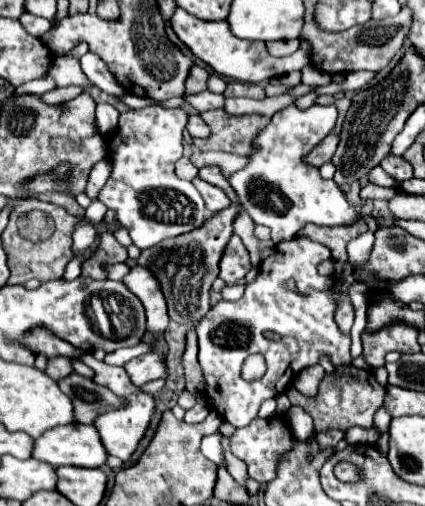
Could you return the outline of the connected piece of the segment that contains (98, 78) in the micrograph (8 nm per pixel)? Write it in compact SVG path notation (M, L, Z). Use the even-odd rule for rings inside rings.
M87 52L85 56L81 56L79 62L85 62L83 68L85 68L85 74L87 78L99 86L103 92L111 94L111 96L123 96L125 90L119 86L117 78L113 78L113 74L109 72L109 68L105 66L105 62L101 58L97 58L97 54L91 54Z

